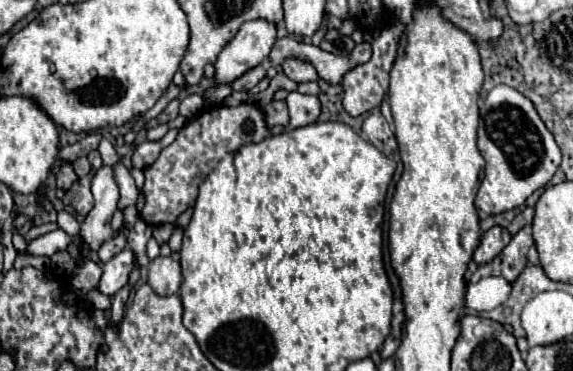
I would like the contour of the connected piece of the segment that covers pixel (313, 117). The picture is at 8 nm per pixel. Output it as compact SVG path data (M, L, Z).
M291 91L285 101L291 115L291 123L286 128L289 131L315 123L321 113L321 103L313 95L301 95L299 91Z

